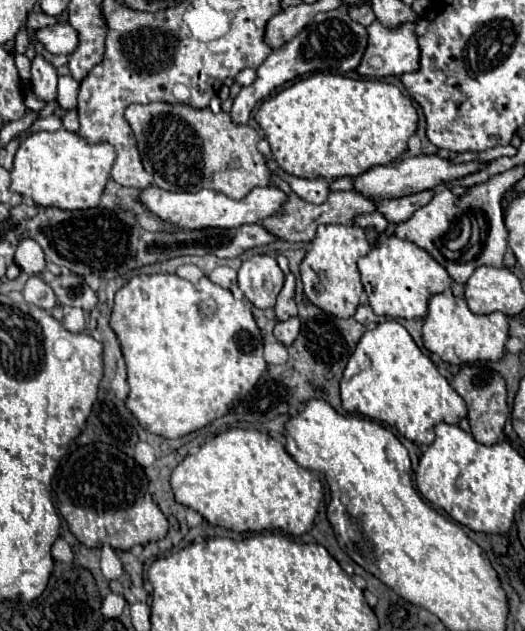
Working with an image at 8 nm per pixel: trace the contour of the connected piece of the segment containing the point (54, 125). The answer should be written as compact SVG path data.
M50 115L46 119L36 119L30 129L20 133L20 137L28 137L30 133L36 133L36 131L58 131L58 129L62 129L62 121L56 115Z

